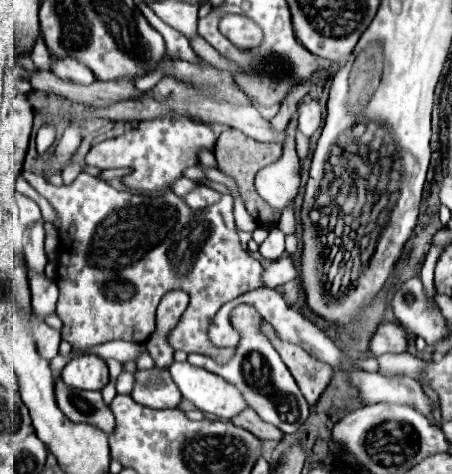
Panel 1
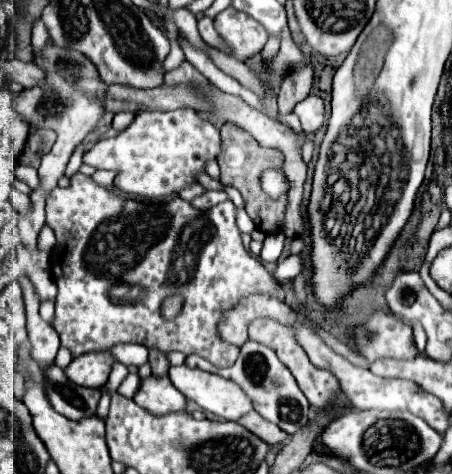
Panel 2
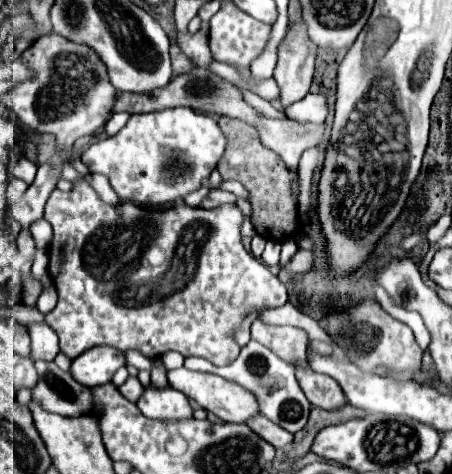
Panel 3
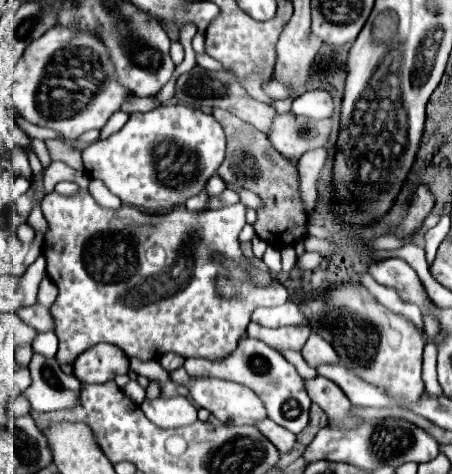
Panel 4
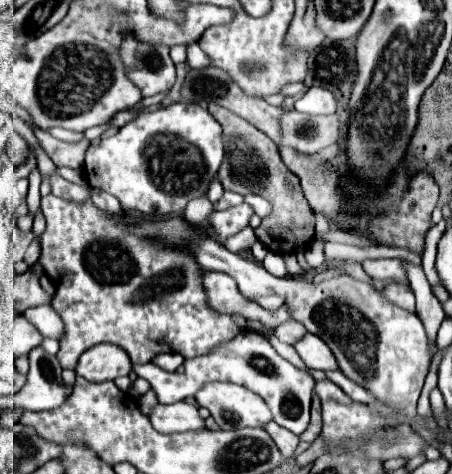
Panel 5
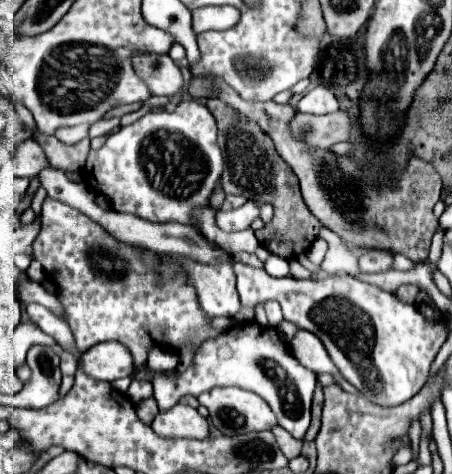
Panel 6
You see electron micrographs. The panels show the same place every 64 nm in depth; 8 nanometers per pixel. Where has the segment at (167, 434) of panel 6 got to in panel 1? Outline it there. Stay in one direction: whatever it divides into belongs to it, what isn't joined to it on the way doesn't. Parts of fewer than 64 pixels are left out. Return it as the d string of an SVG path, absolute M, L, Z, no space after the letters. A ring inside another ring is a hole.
M138 370L136 384L132 390L132 398L148 408L164 410L164 408L178 408L182 396L176 384L172 382L168 370Z

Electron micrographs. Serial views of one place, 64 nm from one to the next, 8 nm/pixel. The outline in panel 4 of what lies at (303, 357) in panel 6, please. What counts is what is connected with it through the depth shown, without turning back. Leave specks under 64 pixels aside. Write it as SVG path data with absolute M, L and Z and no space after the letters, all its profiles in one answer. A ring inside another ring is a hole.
M310 334L308 342L302 346L302 356L308 362L308 366L312 366L312 368L318 368L320 364L336 364L338 362L334 348L316 334Z

